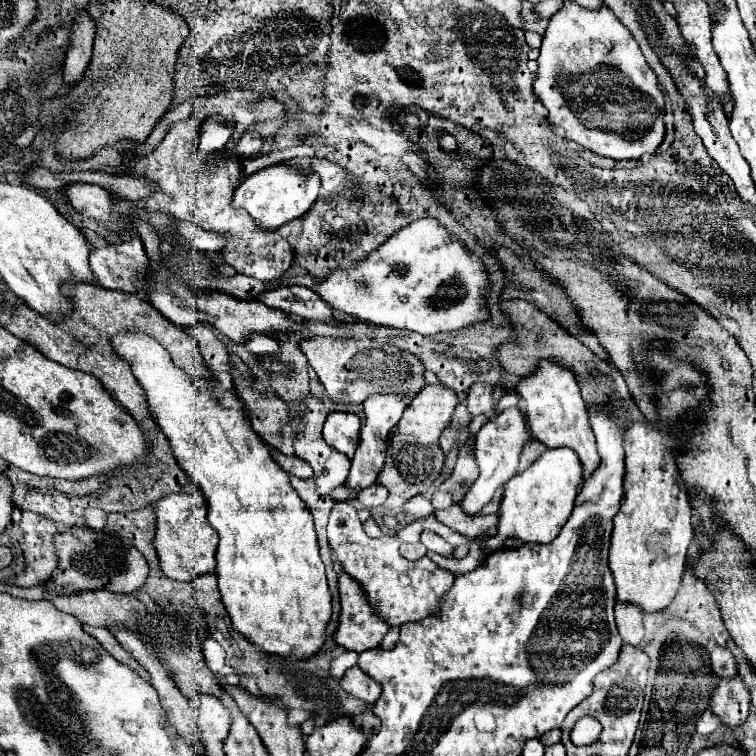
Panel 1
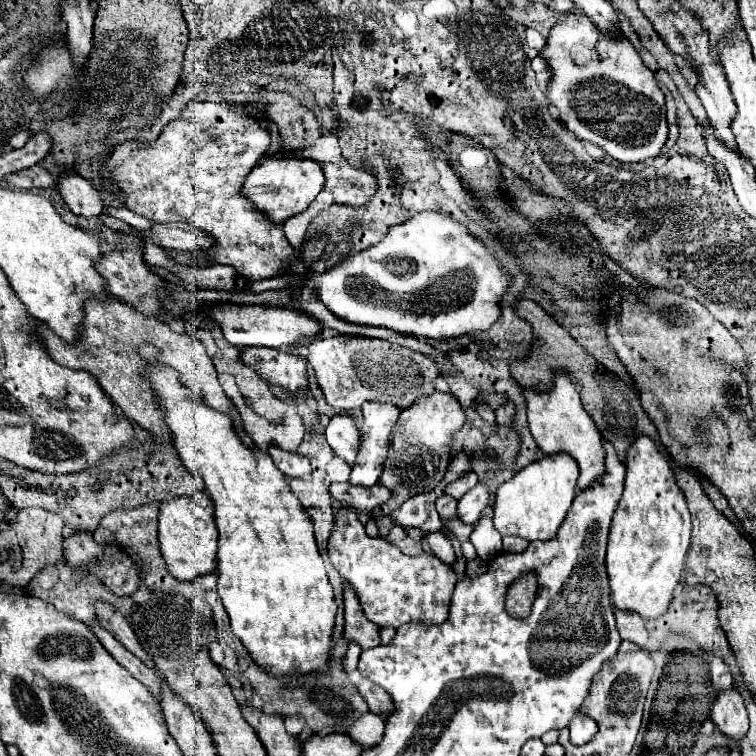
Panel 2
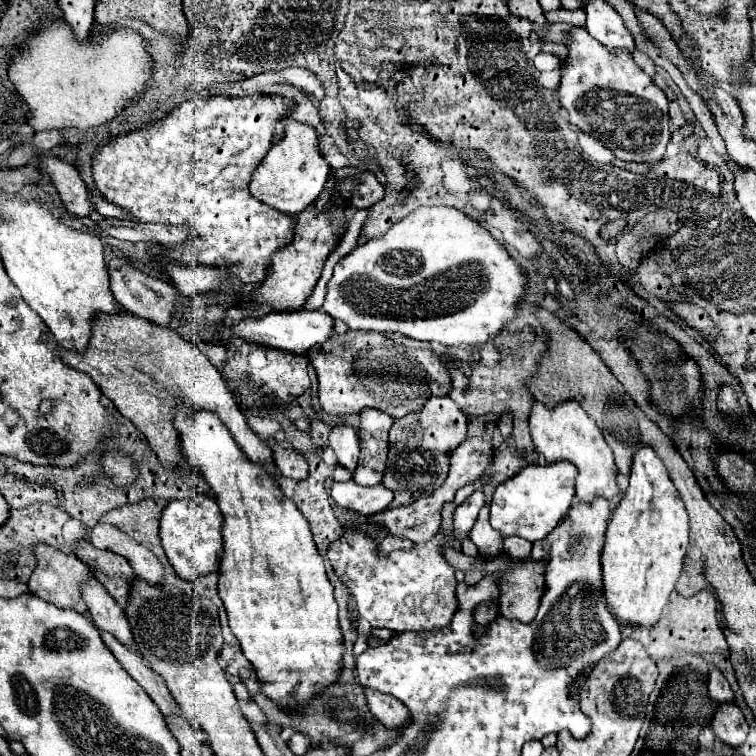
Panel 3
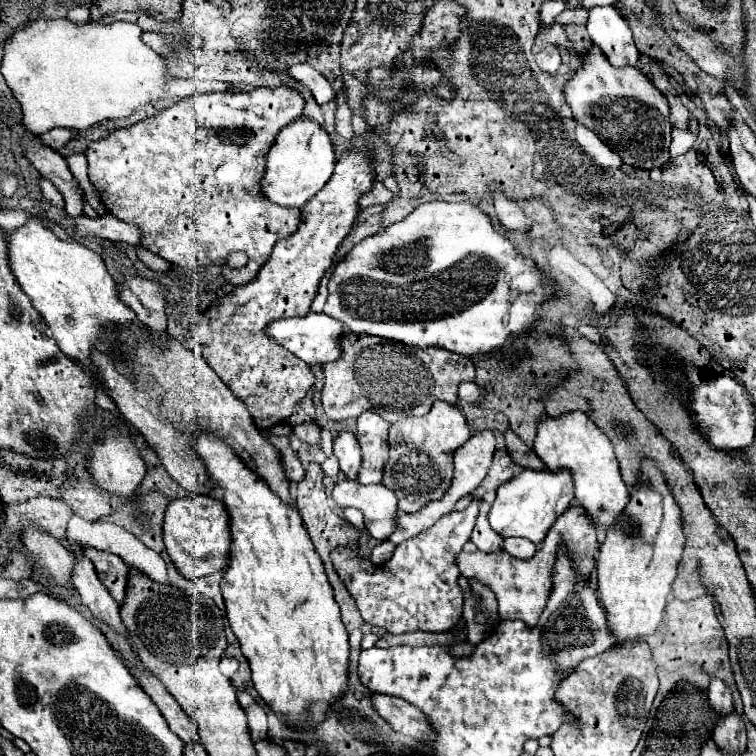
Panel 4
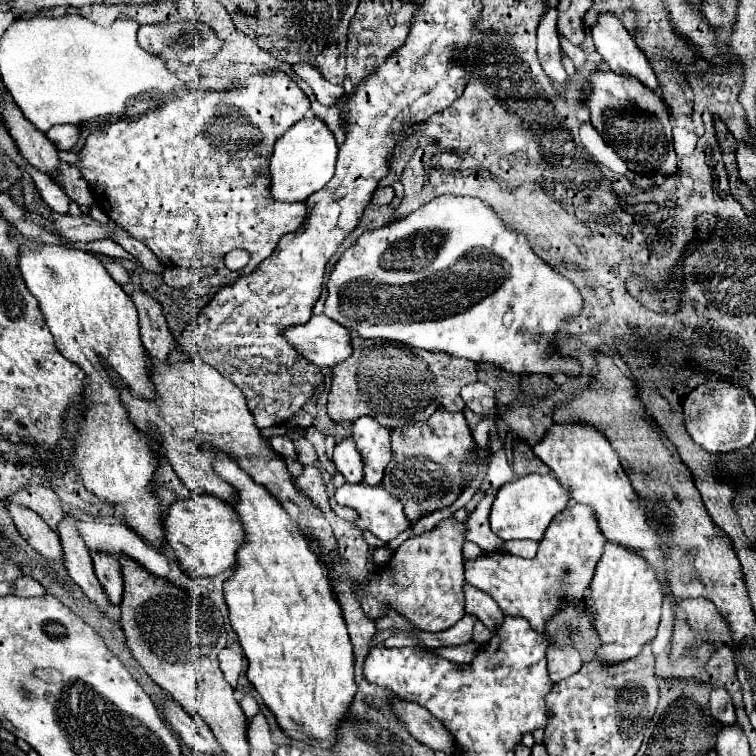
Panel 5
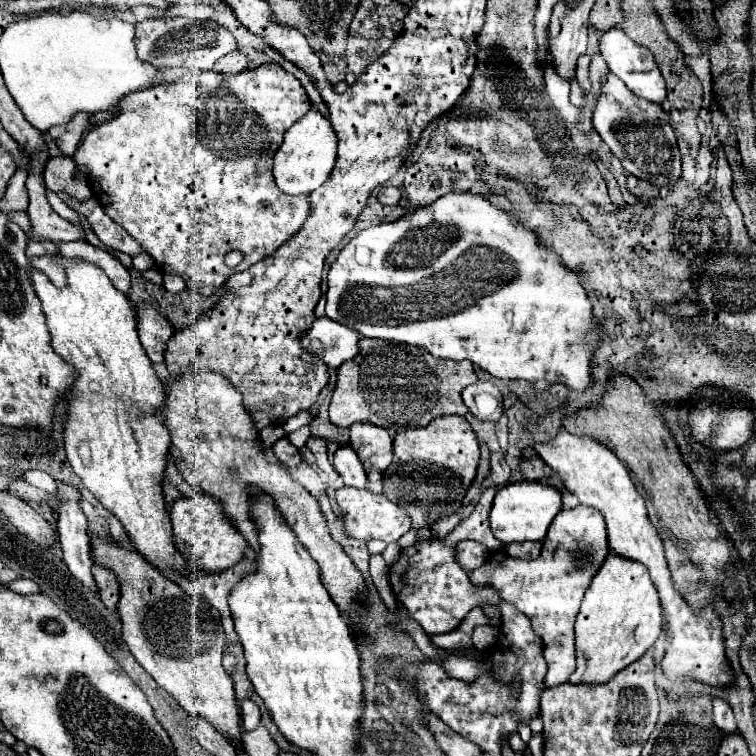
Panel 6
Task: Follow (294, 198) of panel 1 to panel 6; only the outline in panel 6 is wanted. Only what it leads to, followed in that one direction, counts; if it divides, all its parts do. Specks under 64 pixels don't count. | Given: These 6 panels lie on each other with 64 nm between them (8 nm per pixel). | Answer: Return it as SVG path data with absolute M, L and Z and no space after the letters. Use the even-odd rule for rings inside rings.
M310 110L304 118L300 118L286 130L284 142L274 154L272 172L276 186L280 188L280 192L288 196L302 196L302 194L308 196L310 192L320 188L324 180L328 180L328 174L334 168L334 160L336 160L336 134L332 132L332 126L324 114L320 114L318 110Z

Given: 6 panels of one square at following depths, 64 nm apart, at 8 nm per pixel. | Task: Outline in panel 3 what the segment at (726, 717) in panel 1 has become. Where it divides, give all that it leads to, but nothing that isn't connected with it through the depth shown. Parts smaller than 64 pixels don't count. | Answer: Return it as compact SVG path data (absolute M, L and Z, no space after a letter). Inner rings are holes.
M736 702L732 704L718 704L716 714L712 718L712 730L716 738L726 742L728 746L742 746L748 736L748 722L744 718L744 712Z

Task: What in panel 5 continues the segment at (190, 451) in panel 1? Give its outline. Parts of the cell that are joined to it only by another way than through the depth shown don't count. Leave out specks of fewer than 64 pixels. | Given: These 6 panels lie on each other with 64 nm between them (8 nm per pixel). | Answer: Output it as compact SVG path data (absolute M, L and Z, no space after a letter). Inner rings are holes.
M204 444L202 450L206 450L208 454L212 454L212 462L214 462L214 472L228 484L232 484L234 492L236 492L236 498L232 502L232 508L236 510L236 514L240 516L242 520L242 528L244 528L244 540L236 552L236 566L234 566L234 576L228 578L224 582L224 600L228 604L228 610L230 610L230 624L232 624L232 630L236 632L238 640L240 640L240 646L244 650L244 656L248 658L248 680L252 682L252 686L256 688L256 692L262 696L264 704L274 712L276 720L278 720L278 726L292 738L296 740L306 740L314 746L322 746L322 748L328 748L332 742L334 742L334 736L336 736L336 728L340 724L340 718L346 714L346 708L348 704L352 702L354 698L354 692L356 692L356 684L354 684L354 654L352 654L352 644L350 644L350 638L348 638L348 630L346 630L346 624L344 624L344 618L342 618L342 610L334 598L334 592L332 592L332 586L330 586L330 580L328 580L328 572L320 560L320 556L312 550L312 544L310 540L300 532L298 524L288 516L288 512L284 512L284 506L262 486L262 484L256 484L242 468L238 468L236 460L232 456L228 456L226 452L222 450L216 450L214 446L210 444Z

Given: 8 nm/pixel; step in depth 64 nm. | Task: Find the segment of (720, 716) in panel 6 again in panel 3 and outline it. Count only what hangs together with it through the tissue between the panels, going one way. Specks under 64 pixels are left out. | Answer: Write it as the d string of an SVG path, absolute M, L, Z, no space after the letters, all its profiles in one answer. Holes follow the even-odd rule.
M712 668L708 674L708 692L716 702L730 702L734 698L728 680L718 668Z

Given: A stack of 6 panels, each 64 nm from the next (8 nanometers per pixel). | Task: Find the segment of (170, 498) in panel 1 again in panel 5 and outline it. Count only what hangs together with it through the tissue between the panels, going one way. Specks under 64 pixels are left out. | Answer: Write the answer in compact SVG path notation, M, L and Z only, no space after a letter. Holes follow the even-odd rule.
M200 494L184 500L176 500L168 508L164 520L166 542L174 550L180 568L190 576L216 576L236 562L236 550L242 542L242 522L232 506L218 496Z

